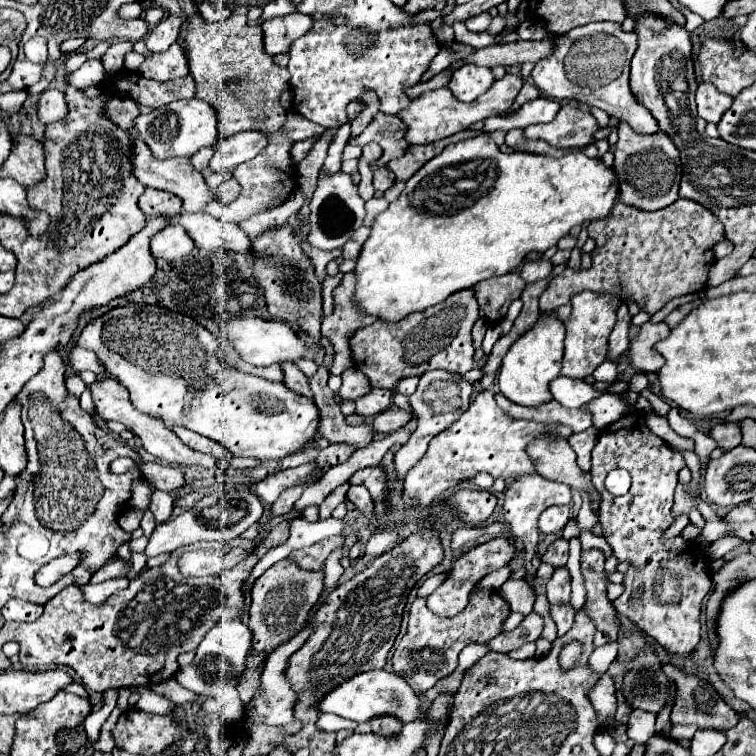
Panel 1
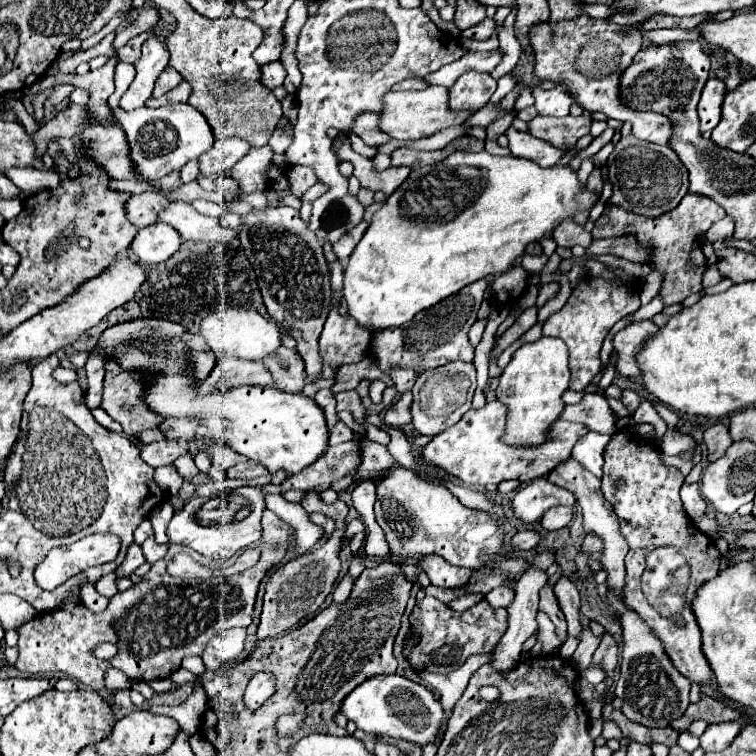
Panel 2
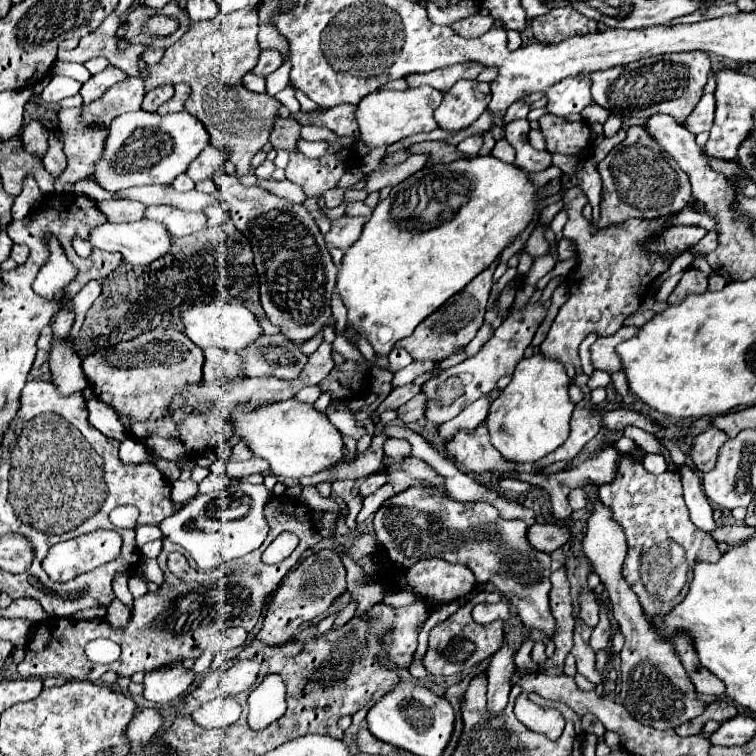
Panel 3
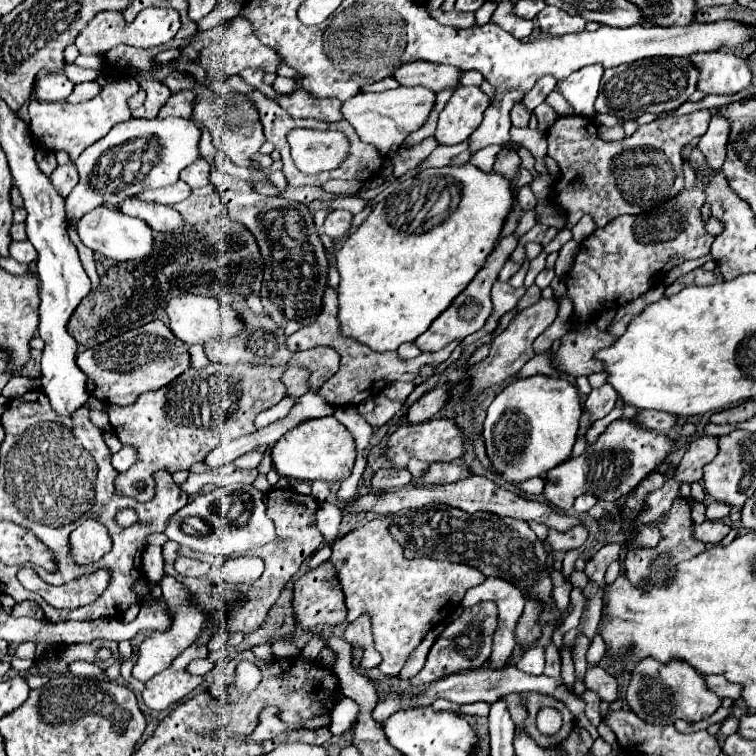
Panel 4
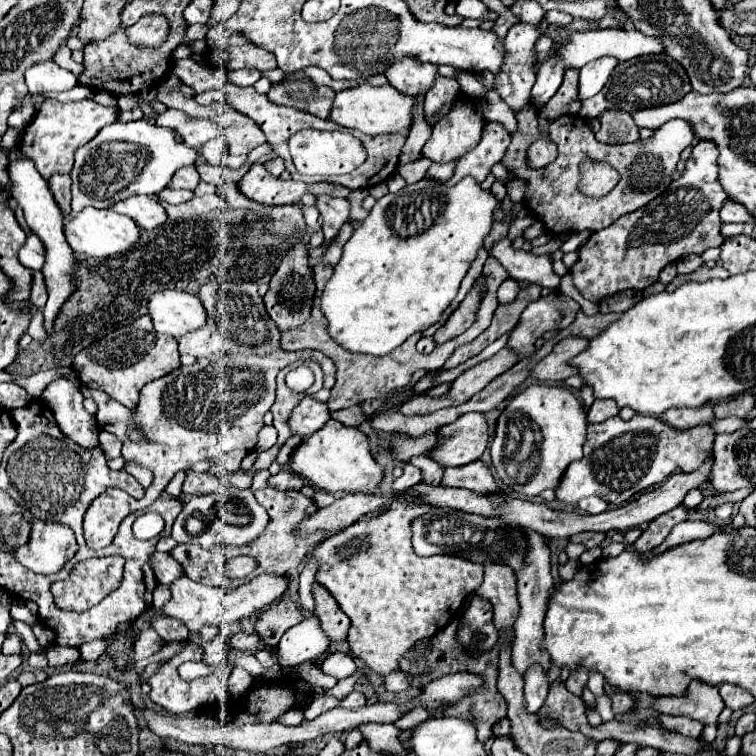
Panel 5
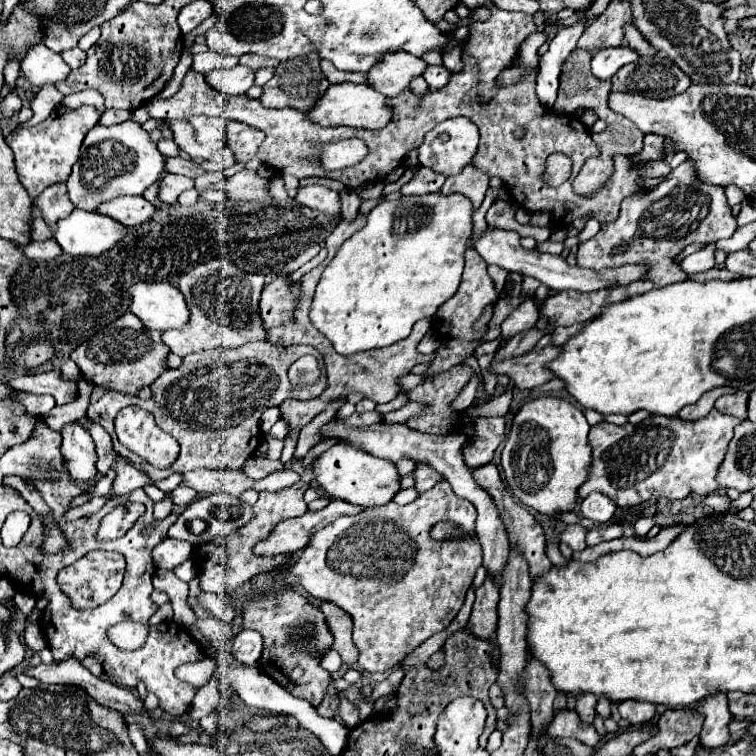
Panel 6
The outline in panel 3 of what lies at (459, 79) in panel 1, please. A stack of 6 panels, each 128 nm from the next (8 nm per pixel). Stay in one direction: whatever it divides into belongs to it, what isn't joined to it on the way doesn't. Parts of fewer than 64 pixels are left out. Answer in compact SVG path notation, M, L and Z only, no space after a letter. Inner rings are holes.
M460 80L444 94L442 104L434 112L434 118L444 130L468 128L488 108L488 96L490 82Z

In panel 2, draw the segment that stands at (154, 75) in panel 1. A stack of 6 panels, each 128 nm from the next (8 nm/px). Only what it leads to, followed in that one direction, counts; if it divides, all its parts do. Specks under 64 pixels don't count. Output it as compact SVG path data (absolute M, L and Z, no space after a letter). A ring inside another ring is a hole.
M138 34L136 38L132 38L124 48L118 50L118 58L122 62L130 62L134 64L134 60L140 58L140 48L142 48L142 42L146 40L146 34ZM166 66L164 72L156 78L156 84L154 84L154 94L152 96L162 96L164 92L172 90L176 84L182 82L182 76L172 68L172 66Z

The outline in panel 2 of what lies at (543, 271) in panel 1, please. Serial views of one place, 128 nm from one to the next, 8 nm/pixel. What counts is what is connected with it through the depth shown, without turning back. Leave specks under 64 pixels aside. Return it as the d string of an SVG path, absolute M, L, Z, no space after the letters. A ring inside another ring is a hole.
M524 254L522 256L522 268L528 272L528 274L540 274L548 264L548 256L540 254L540 256L530 256L530 254Z

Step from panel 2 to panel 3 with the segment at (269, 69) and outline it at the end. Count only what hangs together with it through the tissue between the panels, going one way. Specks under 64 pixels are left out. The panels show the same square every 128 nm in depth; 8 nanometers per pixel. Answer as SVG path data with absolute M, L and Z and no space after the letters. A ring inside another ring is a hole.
M248 72L248 74L244 76L244 86L248 86L248 88L254 90L254 92L266 92L266 78Z

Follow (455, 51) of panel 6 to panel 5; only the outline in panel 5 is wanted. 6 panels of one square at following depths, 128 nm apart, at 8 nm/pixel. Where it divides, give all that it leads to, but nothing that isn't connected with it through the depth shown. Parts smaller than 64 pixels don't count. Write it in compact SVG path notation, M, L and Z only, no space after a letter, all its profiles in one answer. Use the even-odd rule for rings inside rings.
M524 22L510 26L504 38L504 44L508 44L508 52L512 52L512 60L508 60L508 64L504 64L504 72L496 76L494 88L514 112L520 112L526 104L530 104L530 90L536 80L536 74L532 72L536 38L536 26ZM460 72L456 80L458 80L464 94L468 94L468 96L482 96L484 94L484 86L478 84L478 80L474 78L472 72Z

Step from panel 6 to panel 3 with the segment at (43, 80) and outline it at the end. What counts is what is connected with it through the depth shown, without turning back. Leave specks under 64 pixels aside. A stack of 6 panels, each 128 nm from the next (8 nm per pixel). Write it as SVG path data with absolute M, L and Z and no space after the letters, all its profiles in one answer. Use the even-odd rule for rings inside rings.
M54 76L50 80L50 84L42 90L42 100L44 104L58 104L62 98L68 98L68 96L74 96L78 94L80 90L80 82L74 80L74 78L68 78L68 76Z

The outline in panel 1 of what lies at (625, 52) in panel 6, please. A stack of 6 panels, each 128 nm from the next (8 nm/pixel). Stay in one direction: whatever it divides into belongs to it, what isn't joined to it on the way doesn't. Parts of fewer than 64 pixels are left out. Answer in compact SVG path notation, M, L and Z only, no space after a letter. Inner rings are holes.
M538 96L536 100L528 100L518 110L512 110L508 116L492 116L484 120L484 132L492 130L512 130L512 128L526 128L530 124L538 122L550 122L554 120L556 112L560 110L560 104L556 100Z

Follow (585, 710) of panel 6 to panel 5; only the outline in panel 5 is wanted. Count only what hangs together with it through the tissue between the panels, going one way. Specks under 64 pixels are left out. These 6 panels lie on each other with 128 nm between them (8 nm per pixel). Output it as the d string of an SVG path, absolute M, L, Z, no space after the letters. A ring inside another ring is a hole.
M574 668L574 672L570 672L570 676L568 676L568 680L566 680L566 688L572 692L572 694L576 694L576 696L580 696L582 694L582 688L586 686L586 682L588 682L588 672L586 672L586 668Z

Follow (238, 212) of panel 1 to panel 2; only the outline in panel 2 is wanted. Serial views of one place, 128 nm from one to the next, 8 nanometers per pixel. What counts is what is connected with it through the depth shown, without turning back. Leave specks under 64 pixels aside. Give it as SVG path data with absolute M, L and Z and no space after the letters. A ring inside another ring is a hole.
M270 146L252 148L236 168L232 168L234 180L240 184L240 196L236 200L246 200L246 196L254 192L264 192L270 186L268 166L272 164L274 152ZM194 200L194 202L192 202L192 206L194 206L196 210L200 210L202 214L216 216L216 218L220 218L220 216L228 214L228 204L220 204L220 202L210 202L210 200Z

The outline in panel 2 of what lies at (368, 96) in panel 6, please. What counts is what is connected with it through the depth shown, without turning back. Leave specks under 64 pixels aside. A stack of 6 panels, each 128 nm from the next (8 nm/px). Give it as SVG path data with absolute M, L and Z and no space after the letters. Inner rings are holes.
M428 86L422 92L388 92L388 96L384 98L384 112L380 114L380 128L384 128L384 132L388 132L396 140L418 140L432 136L444 128L464 124L472 114L474 112L470 110L452 110L448 104L448 90L444 86Z

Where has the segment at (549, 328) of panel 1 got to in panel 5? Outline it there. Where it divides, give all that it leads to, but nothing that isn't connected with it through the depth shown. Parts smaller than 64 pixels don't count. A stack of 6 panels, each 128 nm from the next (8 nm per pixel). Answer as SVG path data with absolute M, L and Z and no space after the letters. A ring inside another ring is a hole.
M532 384L522 392L510 396L506 408L496 420L494 438L490 442L494 472L506 488L524 496L538 496L546 488L556 488L560 476L564 474L564 468L582 456L584 434L584 406L568 388Z

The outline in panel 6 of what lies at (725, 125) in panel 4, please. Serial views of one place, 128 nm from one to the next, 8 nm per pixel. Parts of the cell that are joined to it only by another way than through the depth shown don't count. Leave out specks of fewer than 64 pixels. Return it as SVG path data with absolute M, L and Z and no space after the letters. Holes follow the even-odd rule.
M684 160L658 186L654 186L648 196L632 196L632 200L624 200L618 220L604 224L592 240L580 244L576 262L578 266L596 272L620 268L624 264L640 264L648 268L644 280L654 282L655 288L662 288L687 279L680 265L673 261L678 252L694 242L714 244L722 238L730 238L736 228L738 224L726 202L724 188L700 182L694 162Z

